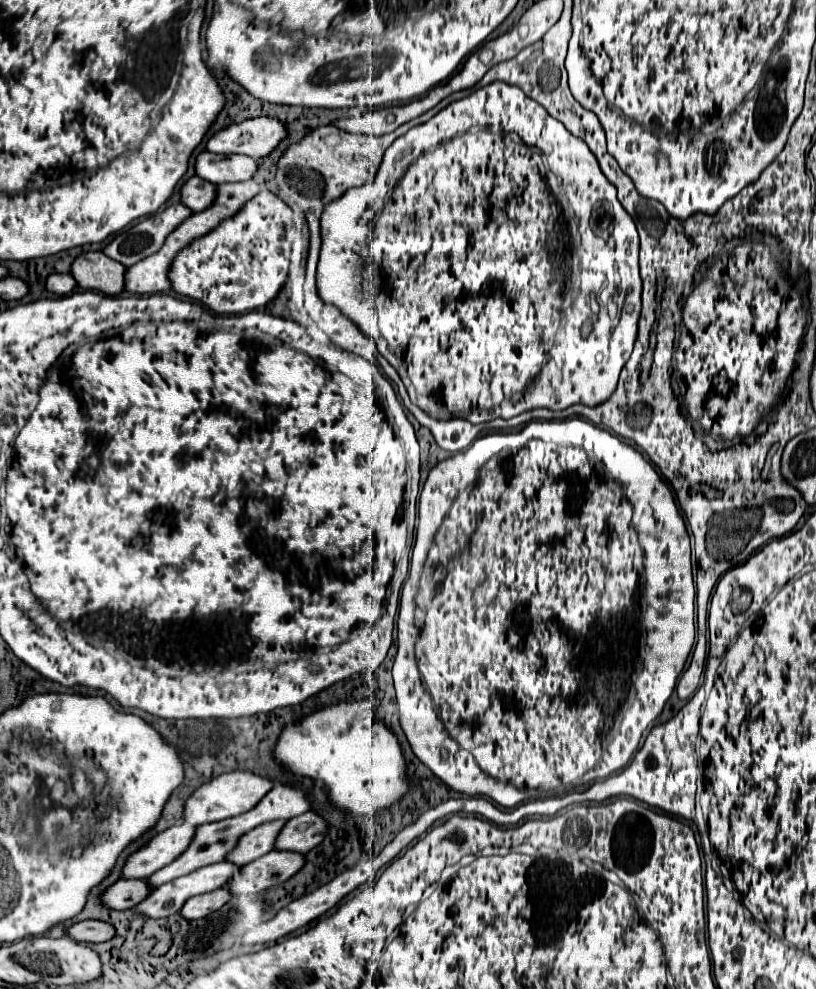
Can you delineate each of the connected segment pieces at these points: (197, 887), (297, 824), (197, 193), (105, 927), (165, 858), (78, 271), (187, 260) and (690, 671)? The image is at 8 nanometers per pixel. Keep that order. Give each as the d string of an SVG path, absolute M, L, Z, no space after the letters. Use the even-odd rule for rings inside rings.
M223 861L219 865L207 865L203 869L197 869L195 873L183 875L175 881L157 887L155 893L151 893L151 897L147 897L147 901L143 901L143 905L137 905L135 909L145 913L147 917L175 915L189 897L225 887L227 881L237 875L237 871L239 865L233 865L229 861Z
M307 811L287 821L283 831L279 833L277 849L307 853L319 843L323 843L327 833L329 833L329 823L319 813Z
M191 177L181 189L181 199L183 205L187 205L191 211L197 213L199 209L207 209L215 201L215 193L217 193L217 185L201 177Z
M79 921L69 927L69 937L83 943L103 943L115 937L115 927L107 921Z
M175 825L155 835L143 849L133 853L123 867L123 877L149 877L165 865L173 863L193 841L197 825Z
M89 251L73 261L71 275L81 289L101 291L105 295L119 295L125 291L125 265L109 259L101 251Z
M261 191L235 217L223 221L217 229L199 237L195 243L179 251L169 271L169 279L177 293L201 301L215 313L221 315L247 313L255 307L269 303L281 291L289 271L291 243L293 243L293 211L275 193Z
M689 665L687 671L681 675L679 685L677 685L677 695L679 699L689 699L697 687L701 685L701 677L703 677L703 667L705 665Z

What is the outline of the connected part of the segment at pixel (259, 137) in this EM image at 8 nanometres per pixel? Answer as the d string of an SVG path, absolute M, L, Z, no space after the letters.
M255 117L215 133L207 149L215 153L243 153L253 159L267 157L285 137L289 125L275 117Z

